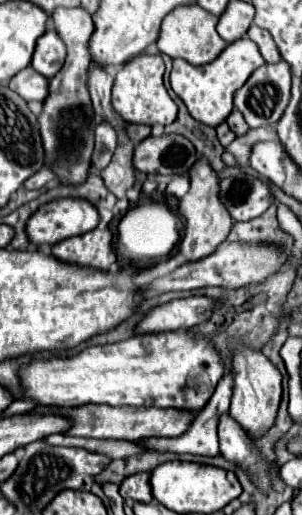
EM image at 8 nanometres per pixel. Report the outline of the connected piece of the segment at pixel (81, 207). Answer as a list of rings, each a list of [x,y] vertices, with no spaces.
[[[54,199],[42,205],[26,223],[28,239],[34,245],[58,243],[96,229],[100,223],[98,209],[86,199]]]

